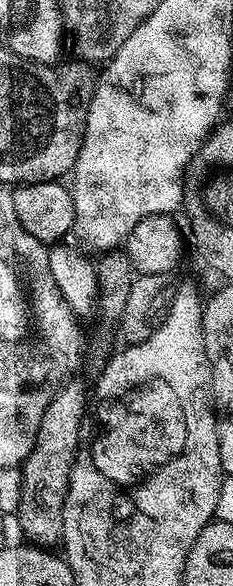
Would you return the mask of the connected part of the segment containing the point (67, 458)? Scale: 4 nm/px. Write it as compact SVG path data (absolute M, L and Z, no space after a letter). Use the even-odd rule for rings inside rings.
M68 380L60 388L49 403L49 407L45 407L45 415L41 415L41 427L35 436L35 445L21 466L23 478L21 479L21 503L17 520L19 520L20 531L27 536L24 538L36 547L58 546L63 536L63 508L67 498L67 488L71 482L71 468L75 465L75 451L79 447L79 429L83 426L85 410L89 404L88 394L85 389L83 393L82 383L70 381Z

